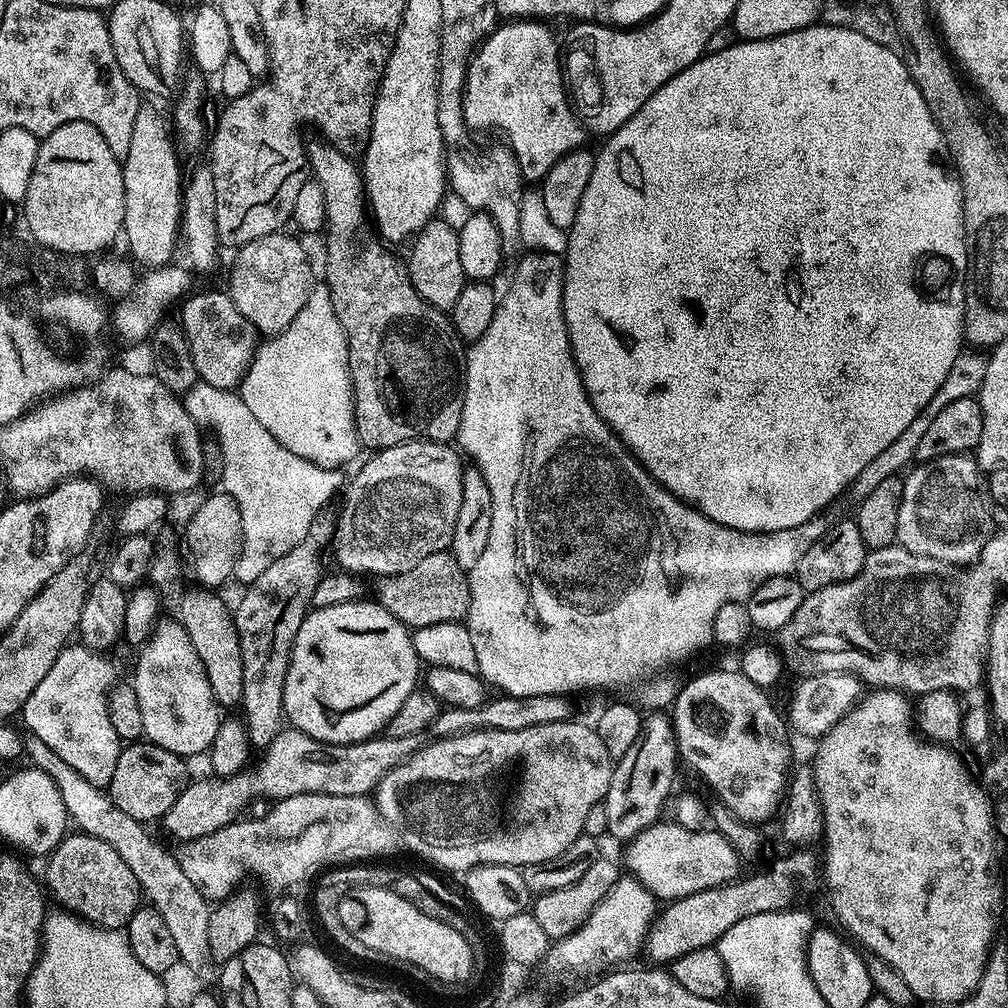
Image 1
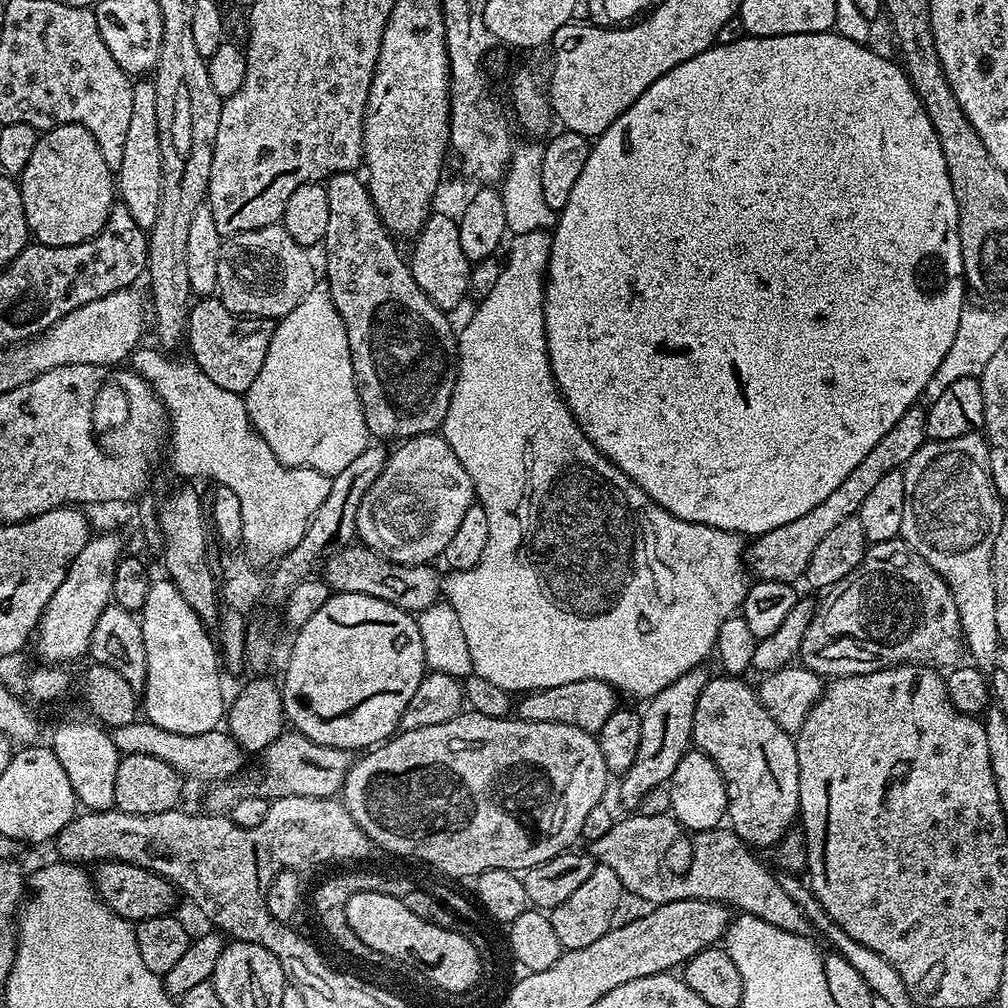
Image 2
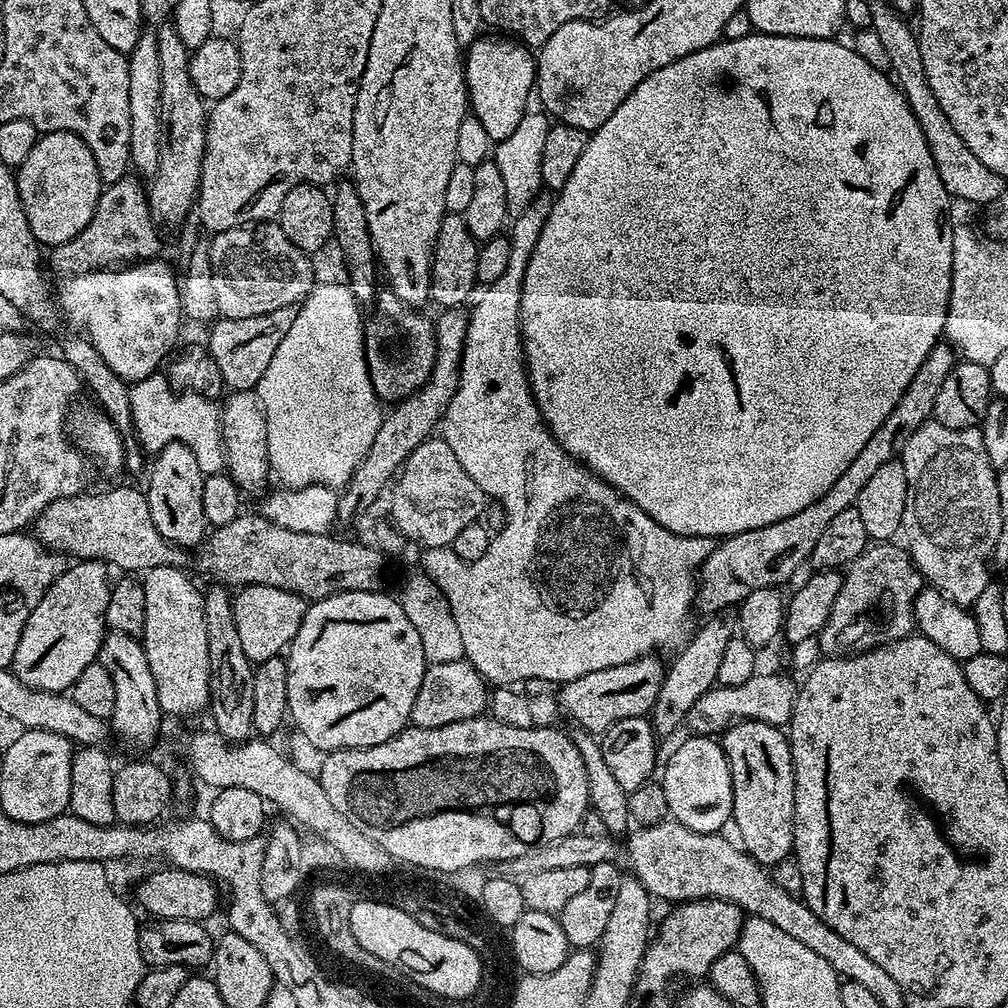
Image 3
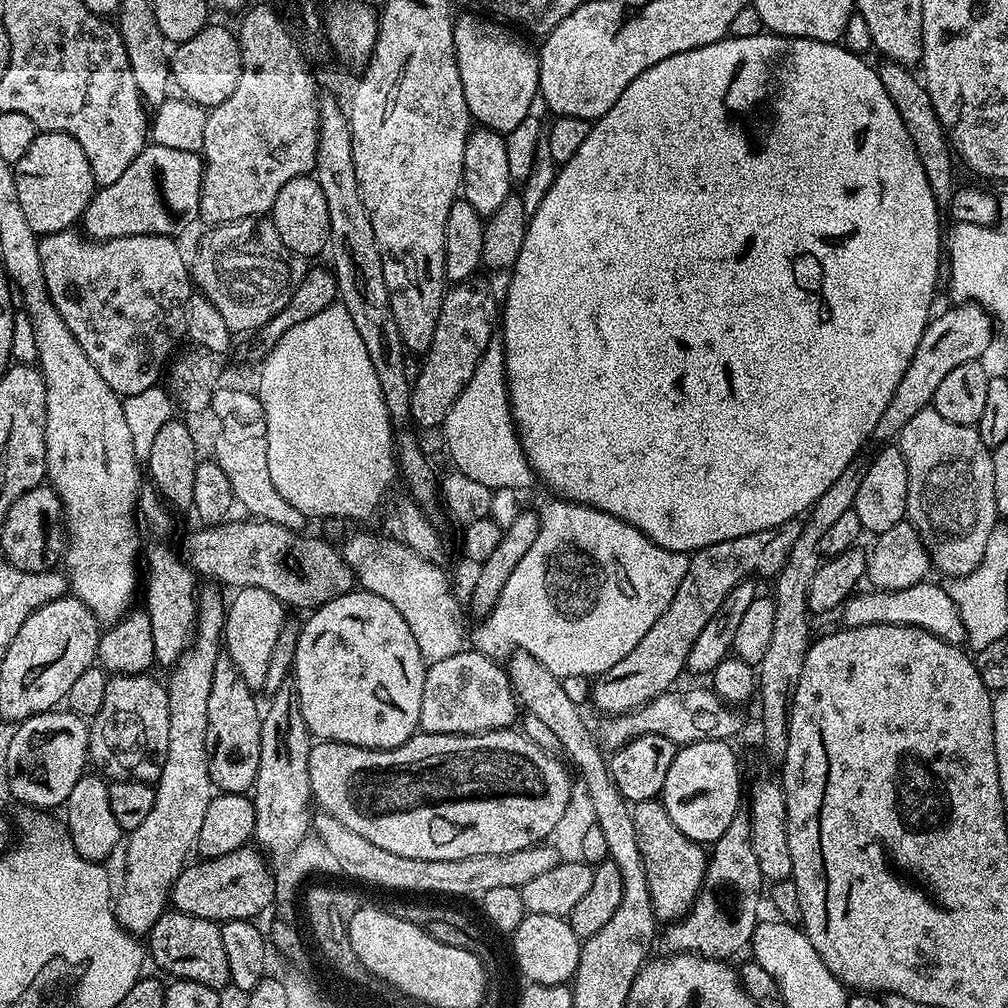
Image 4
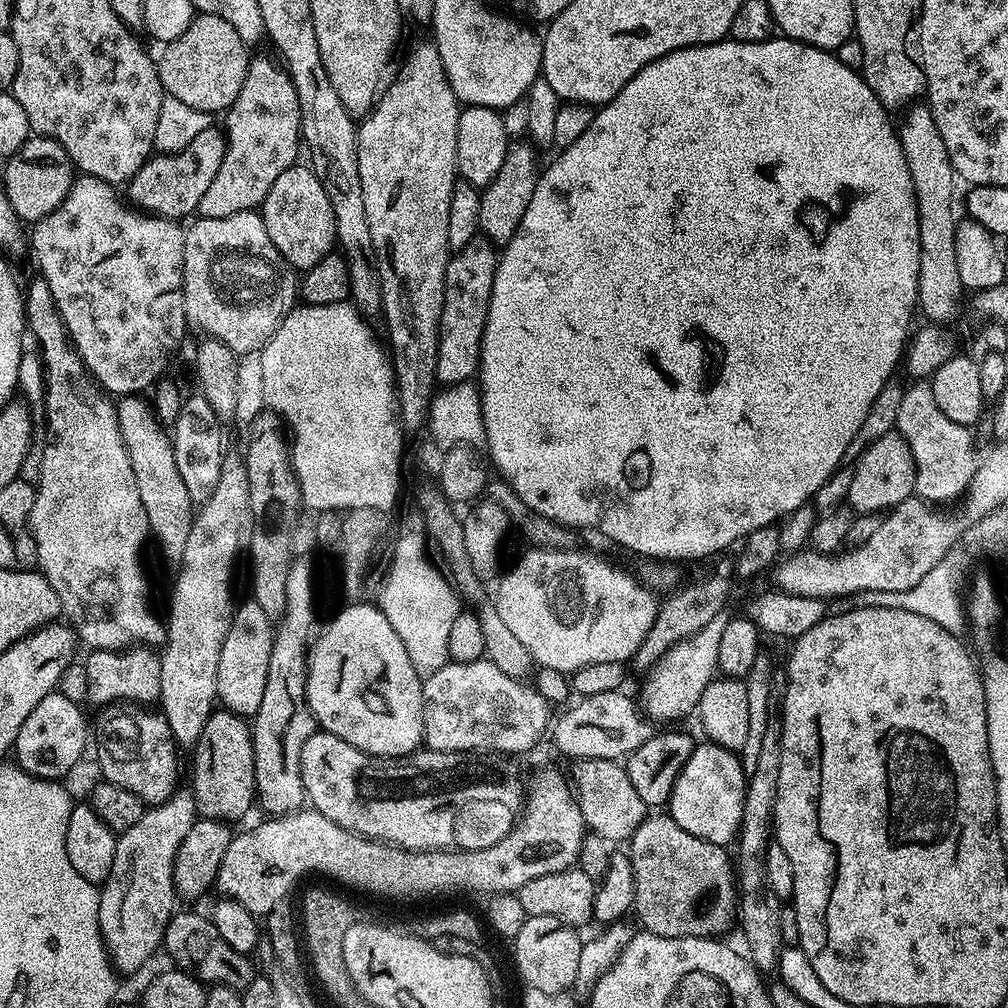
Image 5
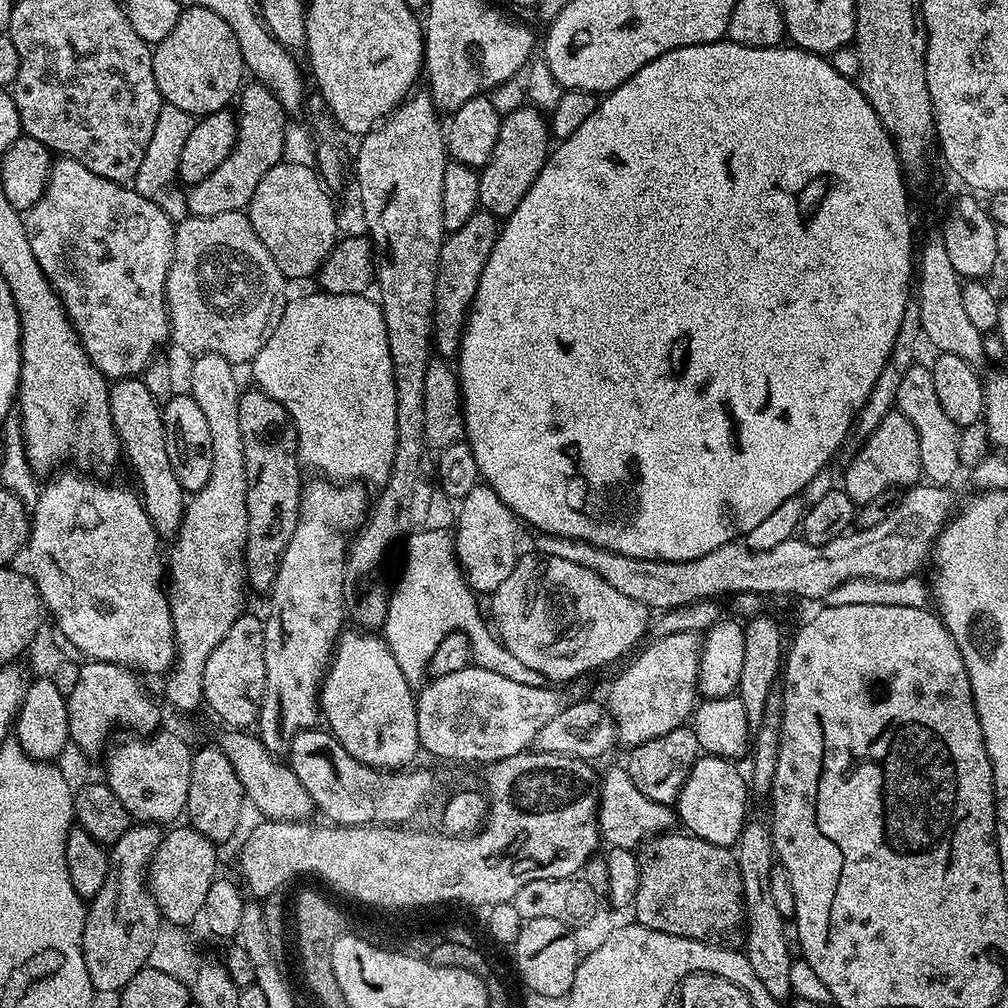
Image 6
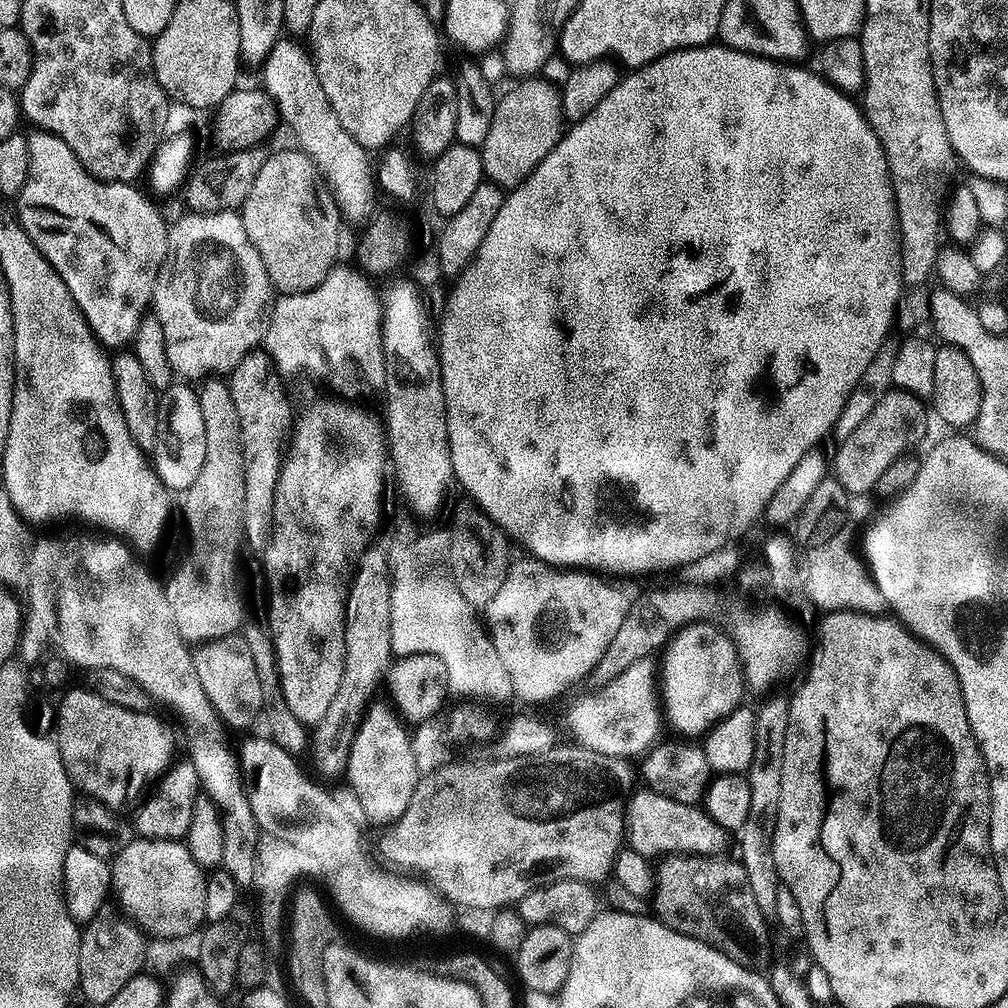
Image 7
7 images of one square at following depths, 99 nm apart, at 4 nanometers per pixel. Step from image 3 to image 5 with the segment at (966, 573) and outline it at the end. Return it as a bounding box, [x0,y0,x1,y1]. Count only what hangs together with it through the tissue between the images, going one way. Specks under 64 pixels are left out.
[895,382,978,502]

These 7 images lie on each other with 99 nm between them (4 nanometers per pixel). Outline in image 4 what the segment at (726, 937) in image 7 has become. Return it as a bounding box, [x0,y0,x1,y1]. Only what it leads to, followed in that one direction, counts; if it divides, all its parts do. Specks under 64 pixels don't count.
[631,799,709,922]

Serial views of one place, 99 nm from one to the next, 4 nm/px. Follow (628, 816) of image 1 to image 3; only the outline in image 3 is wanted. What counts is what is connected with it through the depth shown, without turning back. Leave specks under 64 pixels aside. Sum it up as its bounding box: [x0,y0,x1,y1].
[650,610,738,737]

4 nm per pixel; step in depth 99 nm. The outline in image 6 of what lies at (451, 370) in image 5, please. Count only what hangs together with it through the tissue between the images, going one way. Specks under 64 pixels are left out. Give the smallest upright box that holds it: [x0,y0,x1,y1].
[434,210,498,357]

